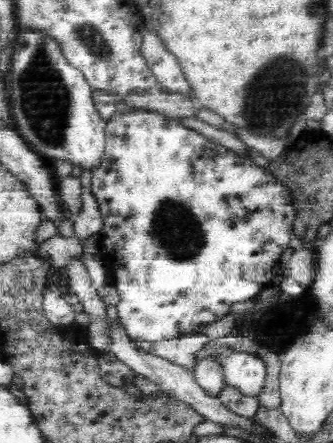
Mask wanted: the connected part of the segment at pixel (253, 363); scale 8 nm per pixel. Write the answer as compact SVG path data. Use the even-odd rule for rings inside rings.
M219 346L213 348L209 357L220 370L227 388L236 390L243 399L258 399L263 390L265 367L256 354Z

